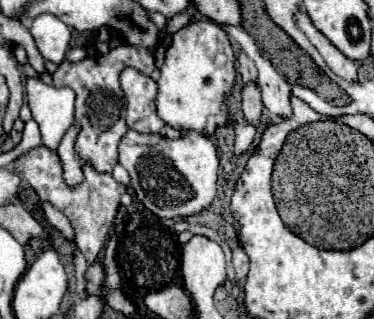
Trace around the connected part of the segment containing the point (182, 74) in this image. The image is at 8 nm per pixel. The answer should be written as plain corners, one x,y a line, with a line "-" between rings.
194,18
188,26
178,30
172,36
172,44
166,50
166,58
160,68
156,94
156,112
160,120
180,130
180,136
186,136
188,132
212,136
220,126
238,128
238,136
242,136
242,152
248,152
256,136
256,128
252,124
232,122
228,112
228,98
232,96
236,82
234,62
236,54
232,44
216,22

